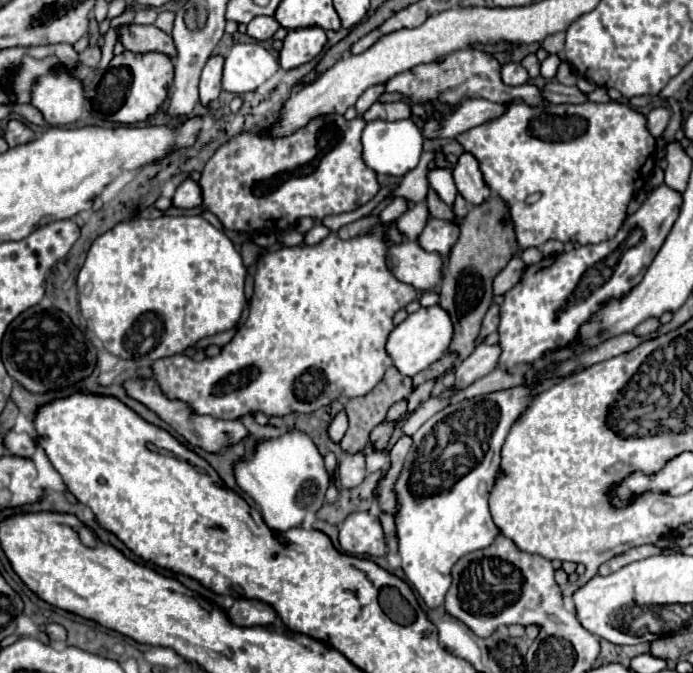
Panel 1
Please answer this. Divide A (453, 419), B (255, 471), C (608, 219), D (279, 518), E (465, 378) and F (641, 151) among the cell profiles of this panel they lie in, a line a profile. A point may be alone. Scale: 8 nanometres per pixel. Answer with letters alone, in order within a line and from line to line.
A
B D
C F
E

